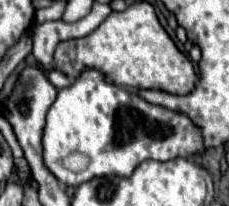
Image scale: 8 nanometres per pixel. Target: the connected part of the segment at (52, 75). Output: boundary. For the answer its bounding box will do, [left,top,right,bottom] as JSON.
[48,67,70,89]

